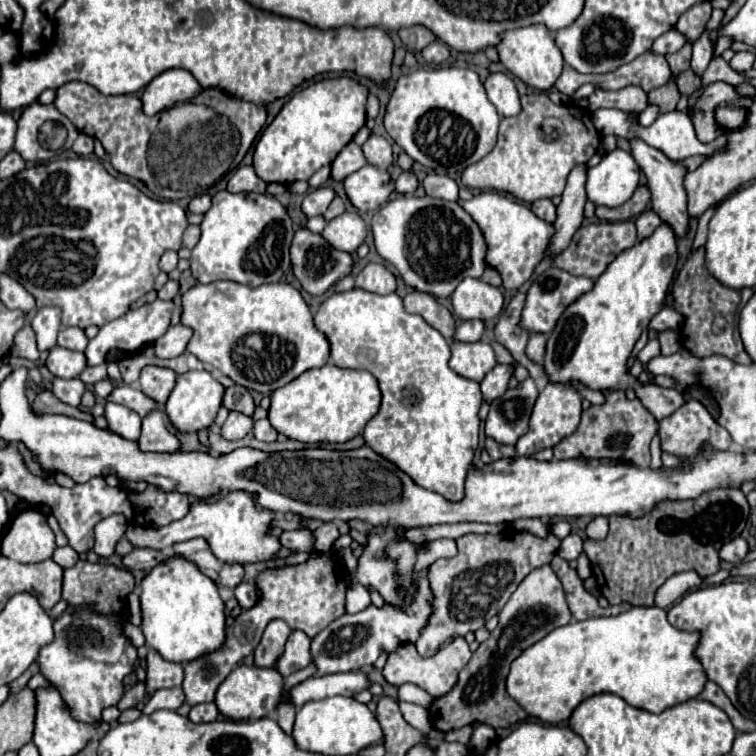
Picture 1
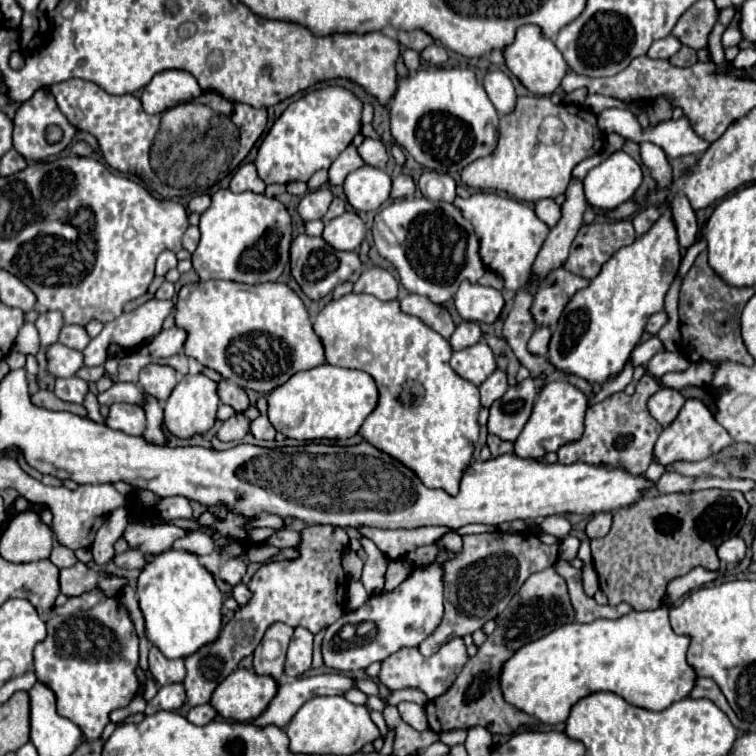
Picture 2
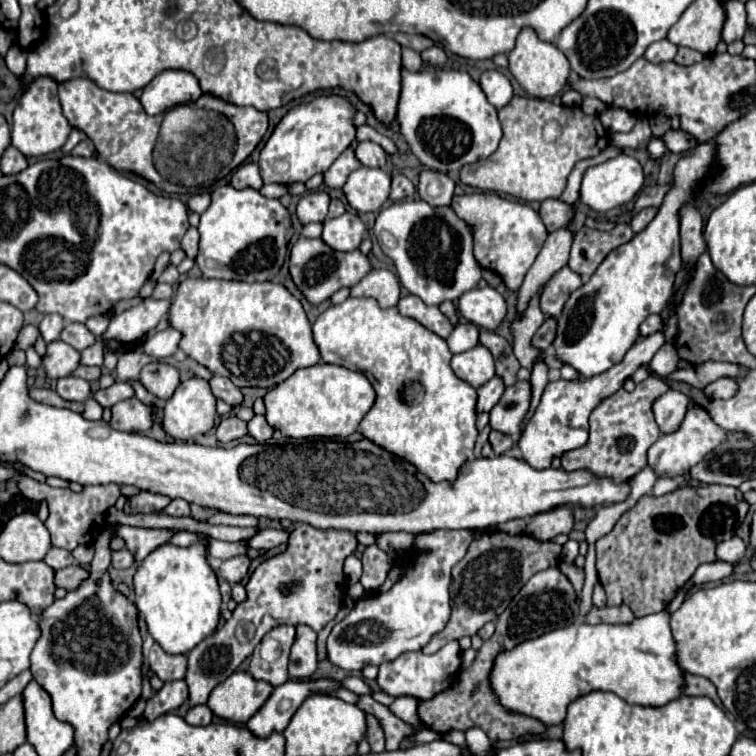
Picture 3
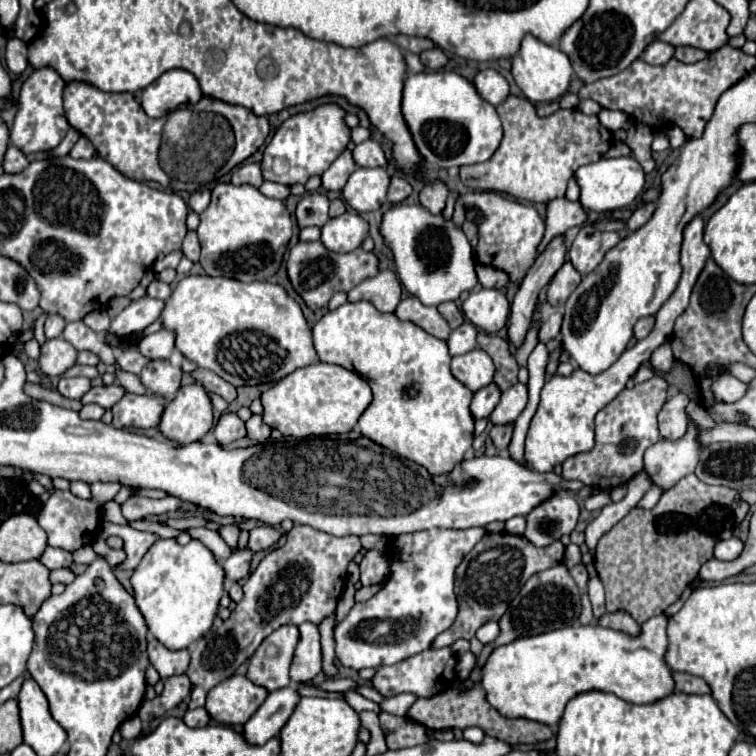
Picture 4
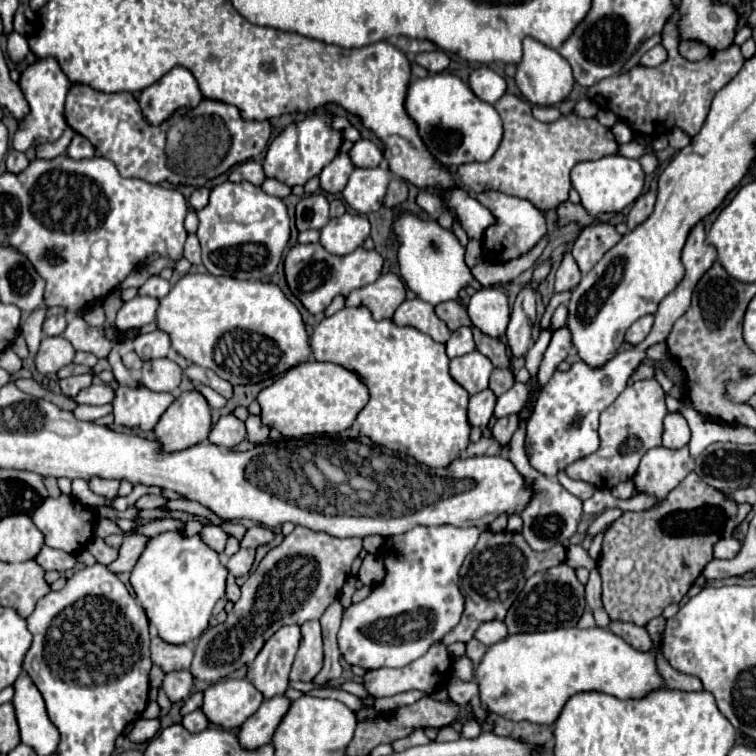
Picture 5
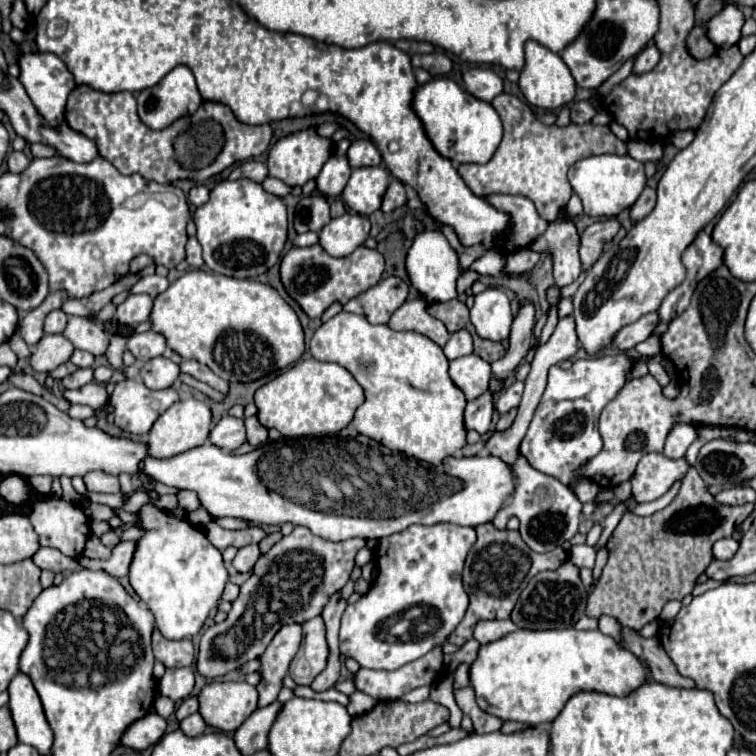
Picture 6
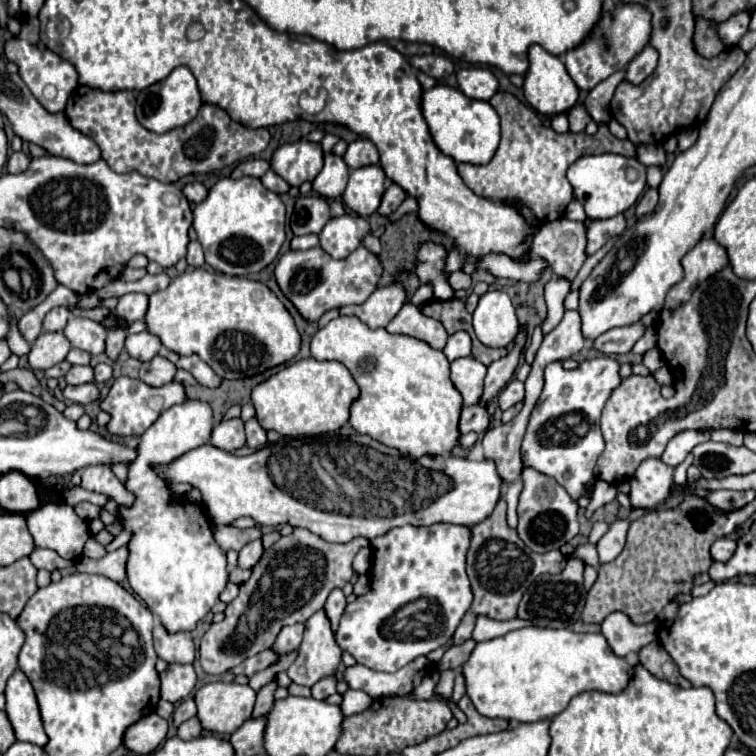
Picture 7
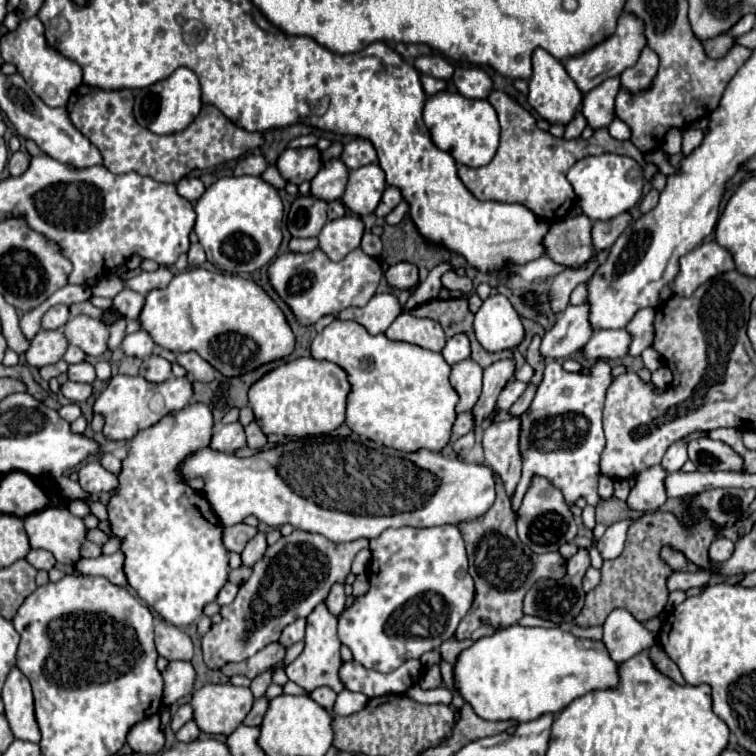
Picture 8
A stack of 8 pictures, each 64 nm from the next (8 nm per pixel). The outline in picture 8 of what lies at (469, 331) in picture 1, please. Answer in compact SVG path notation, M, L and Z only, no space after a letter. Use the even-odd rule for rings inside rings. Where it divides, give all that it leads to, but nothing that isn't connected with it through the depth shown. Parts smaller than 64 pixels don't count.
M456 334L454 338L450 338L442 350L444 360L452 366L456 362L462 362L466 358L470 358L470 342L464 334Z

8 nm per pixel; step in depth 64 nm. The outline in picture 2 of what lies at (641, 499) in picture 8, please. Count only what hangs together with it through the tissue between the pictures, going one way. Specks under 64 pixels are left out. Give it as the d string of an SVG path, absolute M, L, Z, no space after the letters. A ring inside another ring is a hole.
M686 400L680 416L662 430L656 446L654 446L654 462L662 466L670 466L674 462L698 462L708 458L710 454L720 452L730 444L730 434L714 420L710 410L700 400Z

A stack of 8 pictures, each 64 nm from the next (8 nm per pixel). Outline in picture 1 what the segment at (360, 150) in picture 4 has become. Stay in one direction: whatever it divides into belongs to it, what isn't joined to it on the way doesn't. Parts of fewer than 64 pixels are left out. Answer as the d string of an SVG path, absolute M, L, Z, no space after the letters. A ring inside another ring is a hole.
M372 134L366 140L366 144L362 146L362 152L364 152L368 164L372 164L372 166L376 166L380 170L386 170L394 160L392 146L382 136L376 136L376 134Z

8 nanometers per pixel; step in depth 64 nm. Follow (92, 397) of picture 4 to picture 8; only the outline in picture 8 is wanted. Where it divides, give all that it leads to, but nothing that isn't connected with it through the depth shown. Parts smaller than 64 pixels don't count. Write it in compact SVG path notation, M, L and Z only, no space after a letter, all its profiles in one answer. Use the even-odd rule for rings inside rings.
M64 382L62 384L62 394L68 398L68 400L74 400L74 402L84 402L90 394L92 394L92 386L90 384L80 384L80 382Z

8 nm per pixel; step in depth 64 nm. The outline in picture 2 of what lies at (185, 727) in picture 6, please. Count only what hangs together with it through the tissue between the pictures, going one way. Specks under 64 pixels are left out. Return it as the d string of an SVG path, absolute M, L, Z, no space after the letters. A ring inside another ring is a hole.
M202 704L202 706L190 708L186 718L196 726L204 726L204 724L210 724L214 720L214 716L216 716L216 710L210 704Z

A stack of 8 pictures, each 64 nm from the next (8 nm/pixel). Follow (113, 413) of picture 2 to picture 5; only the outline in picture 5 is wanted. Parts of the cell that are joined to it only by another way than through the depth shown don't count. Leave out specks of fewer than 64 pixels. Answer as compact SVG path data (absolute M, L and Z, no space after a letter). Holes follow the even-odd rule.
M120 384L112 402L114 424L148 432L174 400L170 392L152 392L146 386L130 388Z

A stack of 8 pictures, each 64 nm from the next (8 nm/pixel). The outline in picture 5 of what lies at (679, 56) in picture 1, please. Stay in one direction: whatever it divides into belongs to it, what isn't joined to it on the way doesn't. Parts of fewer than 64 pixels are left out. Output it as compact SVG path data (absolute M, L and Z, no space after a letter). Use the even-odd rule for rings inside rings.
M682 40L680 42L680 54L686 58L686 60L704 60L706 56L710 56L710 48L704 46L702 42L698 40Z

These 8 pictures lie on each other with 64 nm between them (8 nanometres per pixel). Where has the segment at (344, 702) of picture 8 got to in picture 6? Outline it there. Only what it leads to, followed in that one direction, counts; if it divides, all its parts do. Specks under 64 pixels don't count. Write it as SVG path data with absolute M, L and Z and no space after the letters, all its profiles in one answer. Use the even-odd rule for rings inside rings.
M360 690L352 692L352 694L348 696L348 700L350 700L350 702L346 704L346 710L348 710L350 716L360 716L360 714L368 712L368 710L376 704L376 700L374 700L372 696L368 696L368 694L360 692Z

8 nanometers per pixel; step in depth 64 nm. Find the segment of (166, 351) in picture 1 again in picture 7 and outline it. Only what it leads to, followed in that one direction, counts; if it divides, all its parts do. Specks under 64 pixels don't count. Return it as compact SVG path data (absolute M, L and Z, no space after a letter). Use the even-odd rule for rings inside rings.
M144 330L140 334L128 334L124 348L126 348L126 352L132 358L146 362L146 360L152 360L158 354L158 350L162 348L162 344L160 344L160 340L154 334L150 334L148 330Z

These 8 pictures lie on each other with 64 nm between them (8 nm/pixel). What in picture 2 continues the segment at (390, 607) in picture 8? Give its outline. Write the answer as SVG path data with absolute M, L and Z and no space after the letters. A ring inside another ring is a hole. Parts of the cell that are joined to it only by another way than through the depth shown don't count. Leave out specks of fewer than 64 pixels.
M450 530L442 538L438 538L434 544L440 548L434 562L430 562L426 566L420 566L420 568L414 568L414 572L398 588L394 588L392 592L382 592L380 596L372 596L362 608L358 608L350 614L344 614L340 620L336 620L332 626L328 626L324 642L322 642L322 654L324 654L324 664L326 666L330 666L334 670L342 670L342 672L364 670L370 664L382 662L388 656L396 654L400 648L418 646L422 640L426 640L440 626L440 622L444 618L444 568L442 566L444 566L444 562L456 558L462 552L462 536L454 530ZM348 624L354 626L354 634L352 634L352 630L346 630L346 638L350 640L350 636L352 636L354 642L352 644L348 644L348 642L342 644L342 628L348 626Z

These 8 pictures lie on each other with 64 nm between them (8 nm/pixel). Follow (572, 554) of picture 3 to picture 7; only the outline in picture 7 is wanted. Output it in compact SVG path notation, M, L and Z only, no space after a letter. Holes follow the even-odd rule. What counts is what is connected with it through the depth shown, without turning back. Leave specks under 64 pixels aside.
M584 544L584 546L578 546L574 556L580 556L588 566L594 566L598 568L600 566L600 560L598 560L598 552L596 552L596 546L594 544Z

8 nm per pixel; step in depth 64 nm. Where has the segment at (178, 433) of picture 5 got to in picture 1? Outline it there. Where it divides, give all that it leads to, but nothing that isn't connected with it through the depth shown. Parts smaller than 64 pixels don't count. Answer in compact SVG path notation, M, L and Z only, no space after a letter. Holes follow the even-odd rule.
M208 370L180 374L176 380L176 386L166 402L166 416L168 416L170 424L178 432L198 432L198 430L210 428L214 424L218 408L222 406L222 392L224 392L224 386Z

